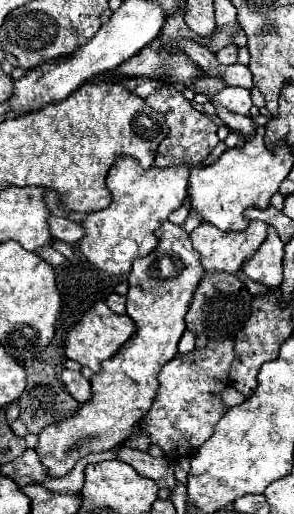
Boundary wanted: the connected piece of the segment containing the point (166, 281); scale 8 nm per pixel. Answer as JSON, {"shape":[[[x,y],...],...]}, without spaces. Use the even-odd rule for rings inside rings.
{"shape":[[[165,220],[155,230],[155,236],[159,240],[157,248],[149,256],[135,260],[129,274],[127,316],[135,322],[135,334],[113,358],[101,364],[101,372],[91,376],[93,396],[71,418],[49,424],[39,434],[35,452],[51,478],[65,476],[87,454],[119,446],[155,402],[159,388],[157,376],[177,354],[177,344],[185,330],[183,318],[205,270],[201,266],[201,254],[191,246],[189,234],[181,226]]]}

